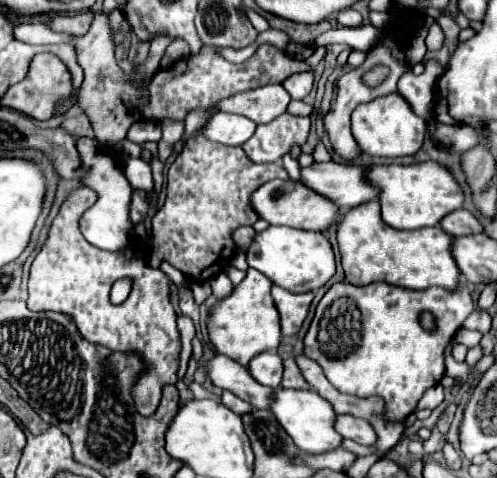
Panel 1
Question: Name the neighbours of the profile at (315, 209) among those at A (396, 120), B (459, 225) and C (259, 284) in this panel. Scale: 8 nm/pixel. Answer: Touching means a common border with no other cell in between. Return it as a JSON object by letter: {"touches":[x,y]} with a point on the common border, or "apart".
{"A":"apart","B":"apart","C":"apart"}

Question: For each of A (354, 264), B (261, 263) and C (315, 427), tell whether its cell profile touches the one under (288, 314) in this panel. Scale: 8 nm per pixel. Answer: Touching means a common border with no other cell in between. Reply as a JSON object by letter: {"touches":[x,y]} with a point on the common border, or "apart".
{"A":"apart","B":{"touches":[292,291]},"C":"apart"}

